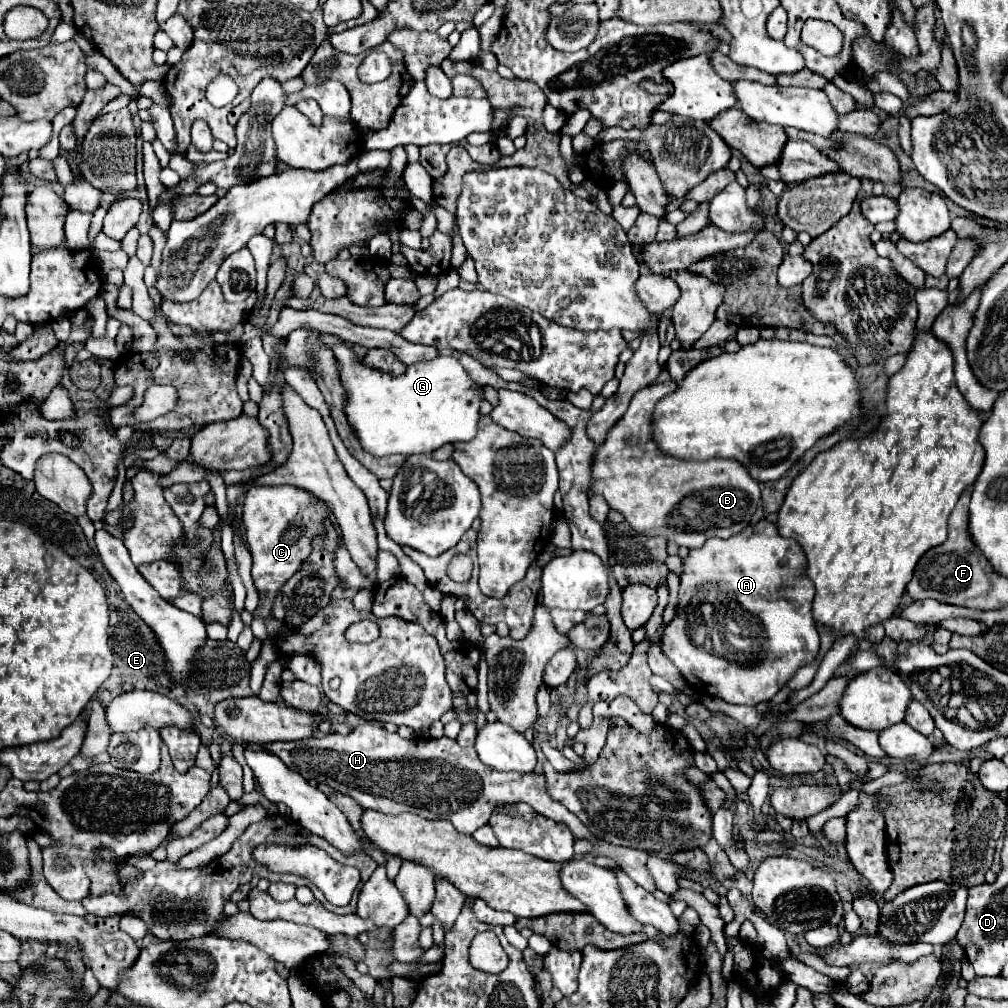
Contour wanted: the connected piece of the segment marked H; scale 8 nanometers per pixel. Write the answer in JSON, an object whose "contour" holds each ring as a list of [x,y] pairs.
{"contour":[[[379,723],[359,725],[351,735],[343,737],[329,733],[327,737],[311,737],[301,741],[279,741],[269,743],[267,751],[275,751],[291,771],[303,775],[305,779],[315,779],[325,783],[339,793],[353,797],[363,809],[375,809],[389,815],[399,813],[417,813],[425,819],[447,819],[455,825],[459,833],[471,835],[475,829],[483,827],[493,809],[503,803],[529,803],[537,813],[565,823],[575,839],[589,839],[595,847],[593,853],[611,857],[619,863],[625,873],[643,889],[657,891],[655,881],[647,871],[647,853],[613,847],[603,839],[593,837],[587,827],[563,807],[559,801],[547,795],[545,773],[527,773],[519,775],[515,771],[495,771],[481,763],[473,747],[461,747],[455,739],[403,739],[397,733],[387,733]]]}

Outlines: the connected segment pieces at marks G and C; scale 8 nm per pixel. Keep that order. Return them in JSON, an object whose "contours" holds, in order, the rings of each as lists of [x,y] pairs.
{"contours":[[[[335,345],[333,353],[341,369],[341,383],[349,395],[349,403],[345,407],[347,419],[355,429],[363,449],[369,451],[371,455],[377,455],[377,457],[393,455],[393,453],[399,453],[399,455],[427,453],[429,455],[447,443],[469,441],[477,433],[477,423],[481,417],[479,409],[481,409],[481,401],[485,399],[483,387],[467,375],[463,365],[455,357],[437,357],[427,363],[413,363],[407,367],[403,375],[391,377],[389,373],[381,373],[377,369],[365,367],[361,361],[357,361],[353,351],[347,349],[345,345]]],[[[253,485],[249,487],[243,503],[243,527],[245,527],[245,539],[253,555],[253,579],[257,585],[257,591],[267,591],[267,599],[261,601],[255,615],[265,617],[269,635],[277,635],[283,627],[281,621],[275,621],[271,617],[271,603],[275,593],[281,589],[281,585],[291,579],[301,567],[301,563],[311,555],[311,541],[315,537],[323,537],[325,533],[325,521],[331,517],[331,507],[327,501],[299,489],[293,485]]]]}

